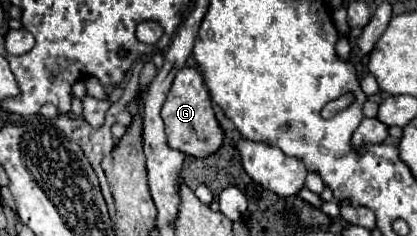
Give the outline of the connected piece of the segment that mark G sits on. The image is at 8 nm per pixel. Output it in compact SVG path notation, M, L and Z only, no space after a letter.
M181 68L173 80L173 86L167 94L167 100L163 104L161 116L165 120L165 132L167 142L175 150L181 150L183 154L193 154L195 158L205 158L219 150L223 144L223 130L217 124L213 104L209 90L205 88L203 76L197 72L197 68Z

